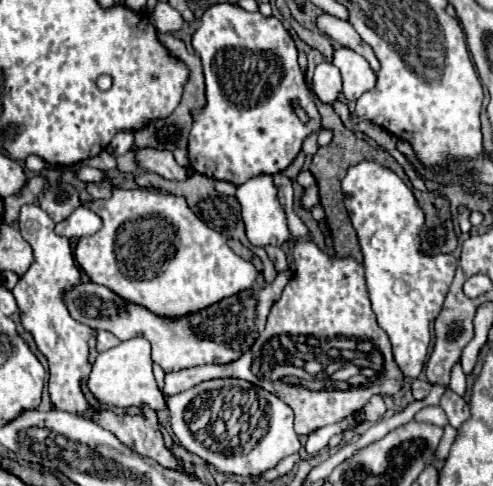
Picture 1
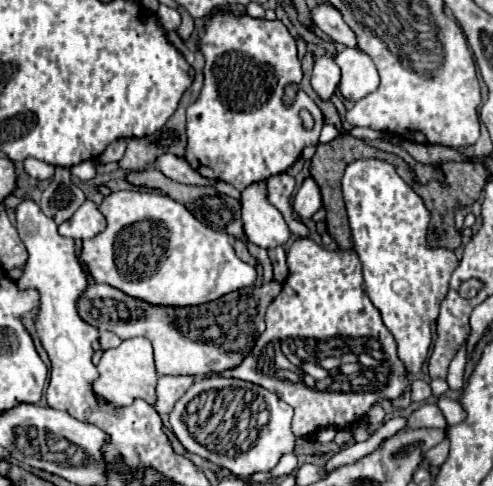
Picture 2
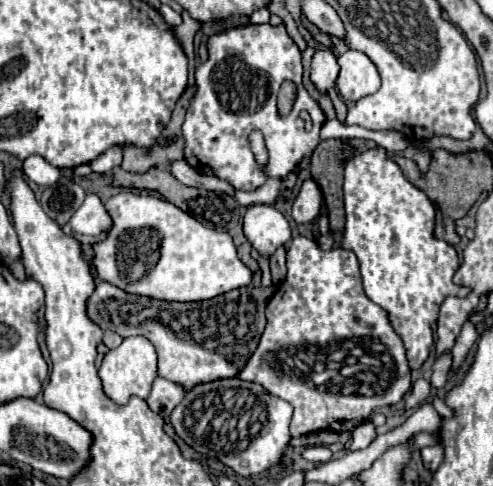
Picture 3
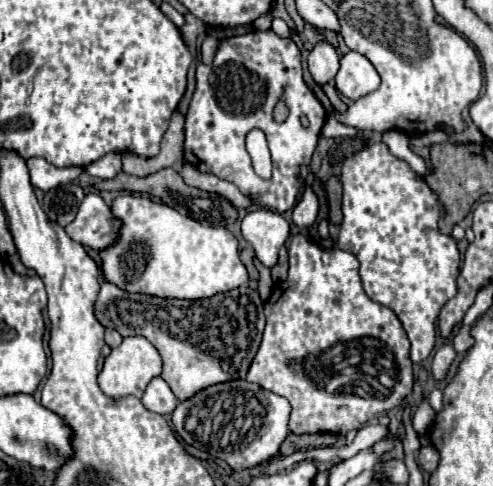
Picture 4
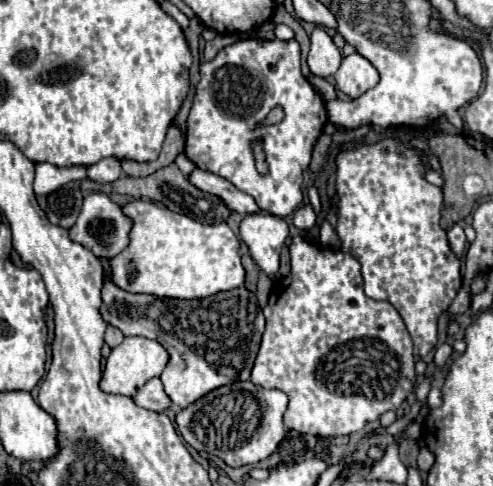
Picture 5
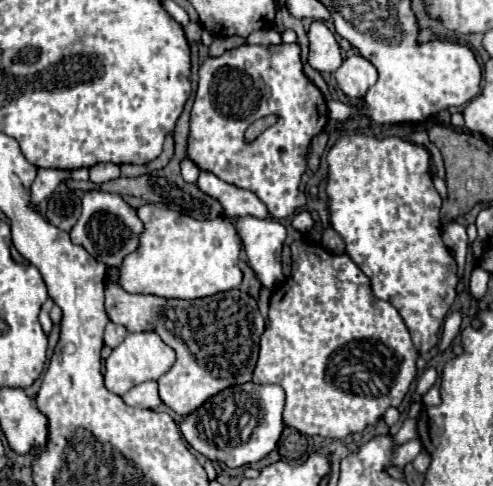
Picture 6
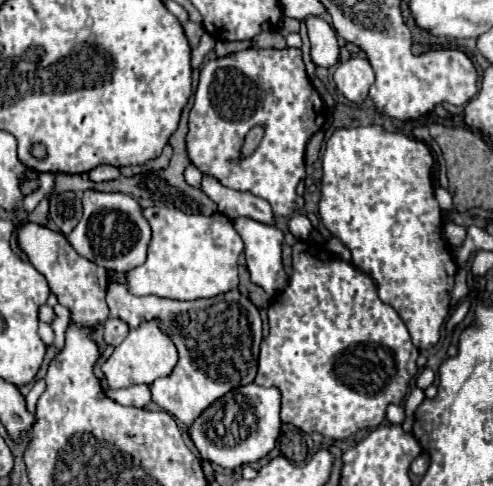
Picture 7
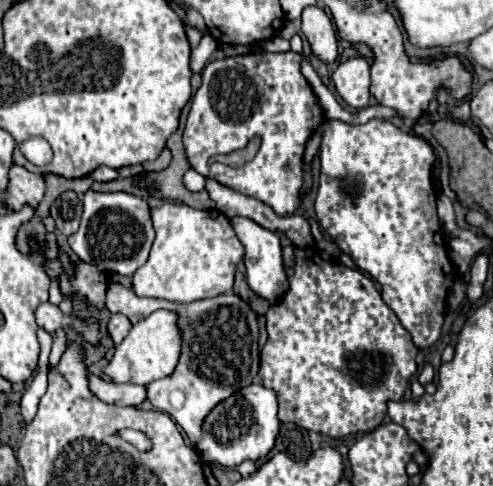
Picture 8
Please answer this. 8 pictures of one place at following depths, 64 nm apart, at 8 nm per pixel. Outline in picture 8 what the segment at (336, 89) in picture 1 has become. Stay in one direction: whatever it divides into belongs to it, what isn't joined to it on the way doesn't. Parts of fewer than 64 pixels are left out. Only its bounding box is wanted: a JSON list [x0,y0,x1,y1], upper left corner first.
[302,6,338,64]

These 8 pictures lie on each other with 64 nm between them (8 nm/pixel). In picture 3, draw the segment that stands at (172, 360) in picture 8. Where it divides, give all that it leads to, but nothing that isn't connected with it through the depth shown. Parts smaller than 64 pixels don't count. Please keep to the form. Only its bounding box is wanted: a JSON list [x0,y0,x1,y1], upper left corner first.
[100,336,156,404]

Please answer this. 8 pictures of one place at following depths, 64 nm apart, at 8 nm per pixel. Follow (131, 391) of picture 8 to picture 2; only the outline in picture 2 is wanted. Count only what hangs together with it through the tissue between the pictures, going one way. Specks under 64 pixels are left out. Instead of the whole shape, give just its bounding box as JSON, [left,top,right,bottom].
[156,376,198,414]

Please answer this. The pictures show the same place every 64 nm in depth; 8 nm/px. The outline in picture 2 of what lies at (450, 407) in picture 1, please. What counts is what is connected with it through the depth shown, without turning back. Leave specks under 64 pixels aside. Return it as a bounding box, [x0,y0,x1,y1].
[436,396,466,424]

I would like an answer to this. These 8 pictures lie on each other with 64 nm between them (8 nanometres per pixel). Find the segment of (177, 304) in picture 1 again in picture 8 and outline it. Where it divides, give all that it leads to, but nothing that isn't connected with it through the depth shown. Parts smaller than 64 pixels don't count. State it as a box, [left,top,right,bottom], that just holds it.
[132,202,244,304]

